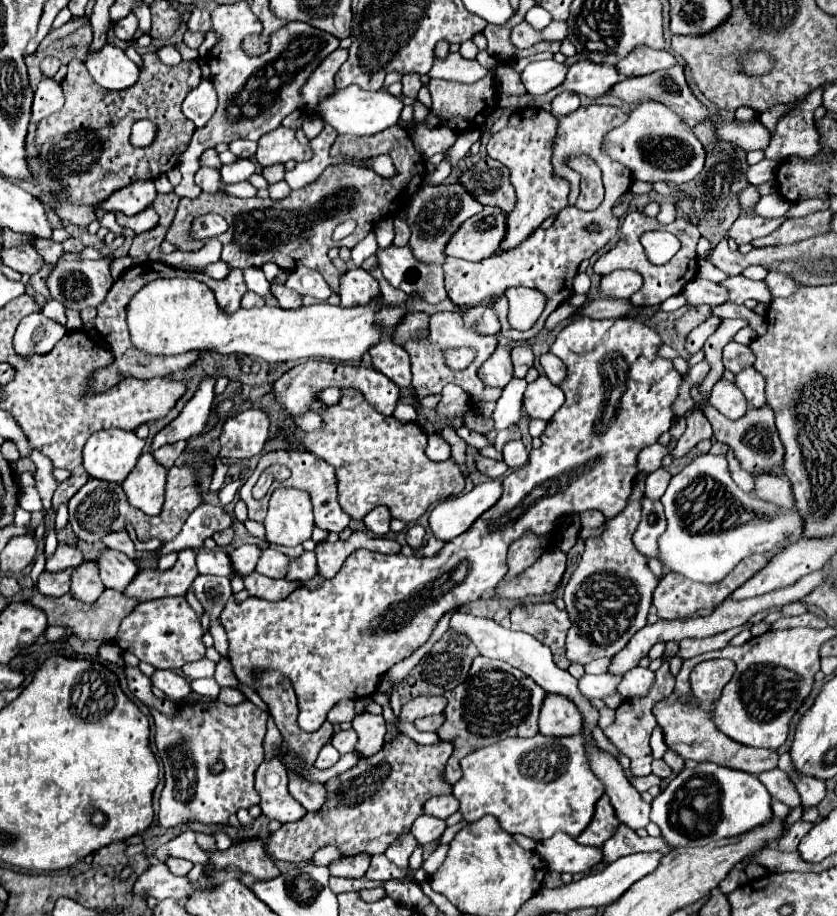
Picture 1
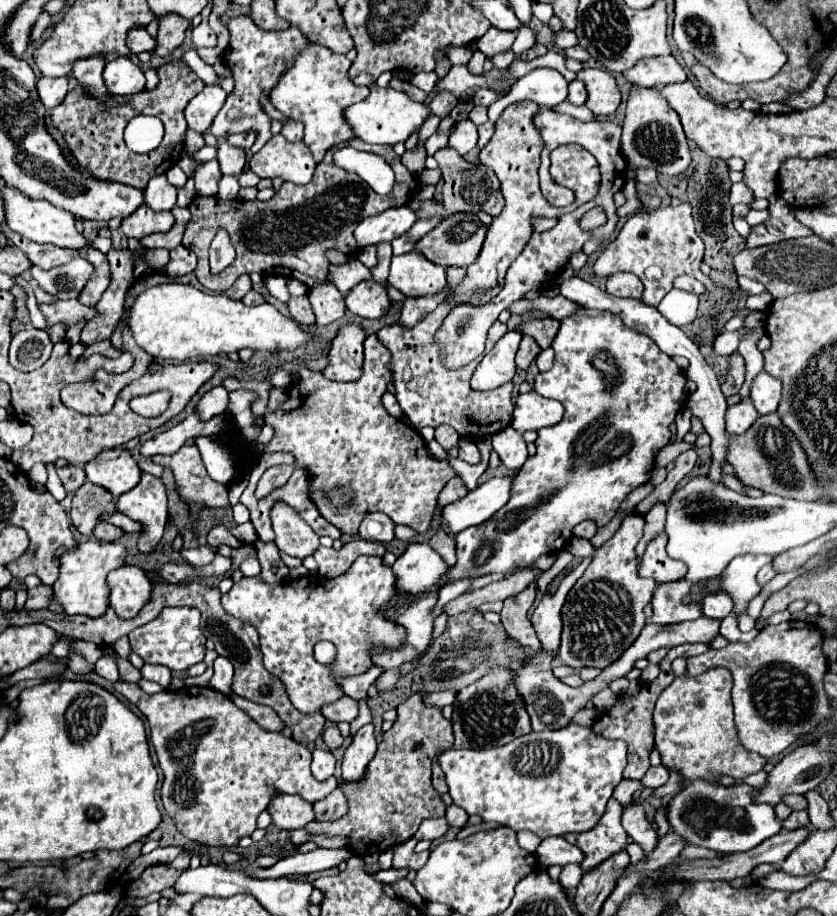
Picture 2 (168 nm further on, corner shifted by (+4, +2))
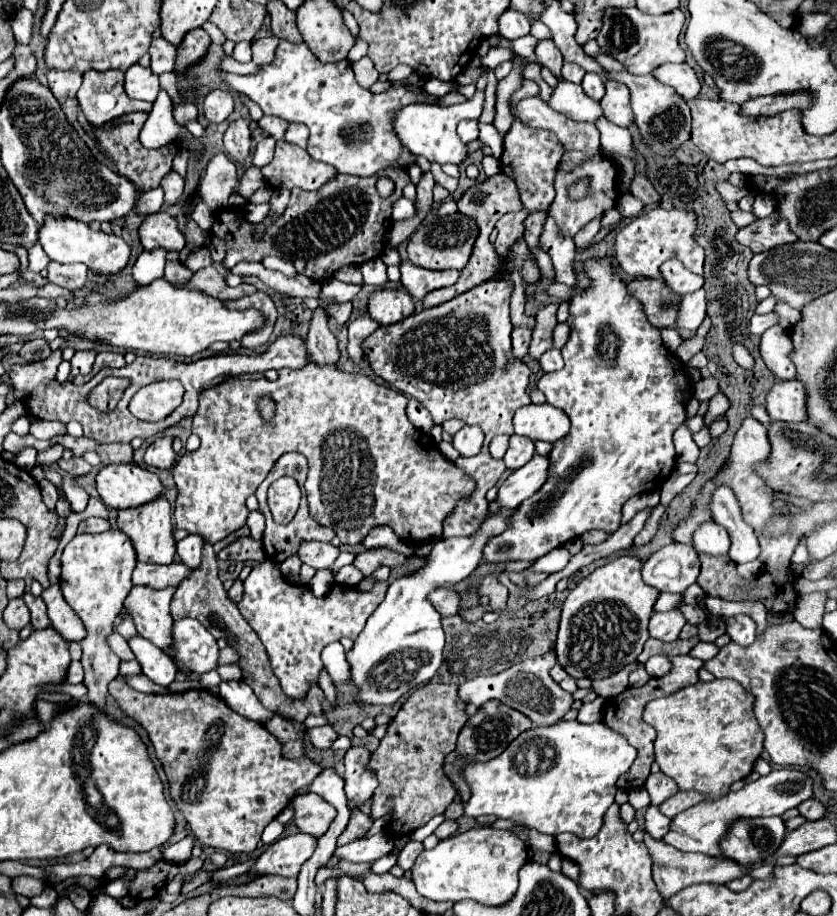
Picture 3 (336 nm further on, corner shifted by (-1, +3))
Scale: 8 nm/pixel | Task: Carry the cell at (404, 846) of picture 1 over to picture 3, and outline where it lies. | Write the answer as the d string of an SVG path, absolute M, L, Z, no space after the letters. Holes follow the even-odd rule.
M407 842L405 846L403 846L403 850L399 852L399 858L397 858L397 866L399 868L403 868L405 872L407 870L411 870L413 868L413 864L415 864L415 860L417 860L417 856L423 852L423 844L421 842Z

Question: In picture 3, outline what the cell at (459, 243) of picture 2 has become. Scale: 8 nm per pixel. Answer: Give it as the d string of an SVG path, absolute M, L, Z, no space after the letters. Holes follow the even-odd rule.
M455 212L451 216L443 216L443 218L433 218L429 222L423 222L411 234L409 244L407 244L409 260L415 266L423 266L429 270L447 270L447 268L463 270L467 260L471 258L477 234L479 234L479 226L475 224L475 220L471 220L471 216L465 216L461 212Z

